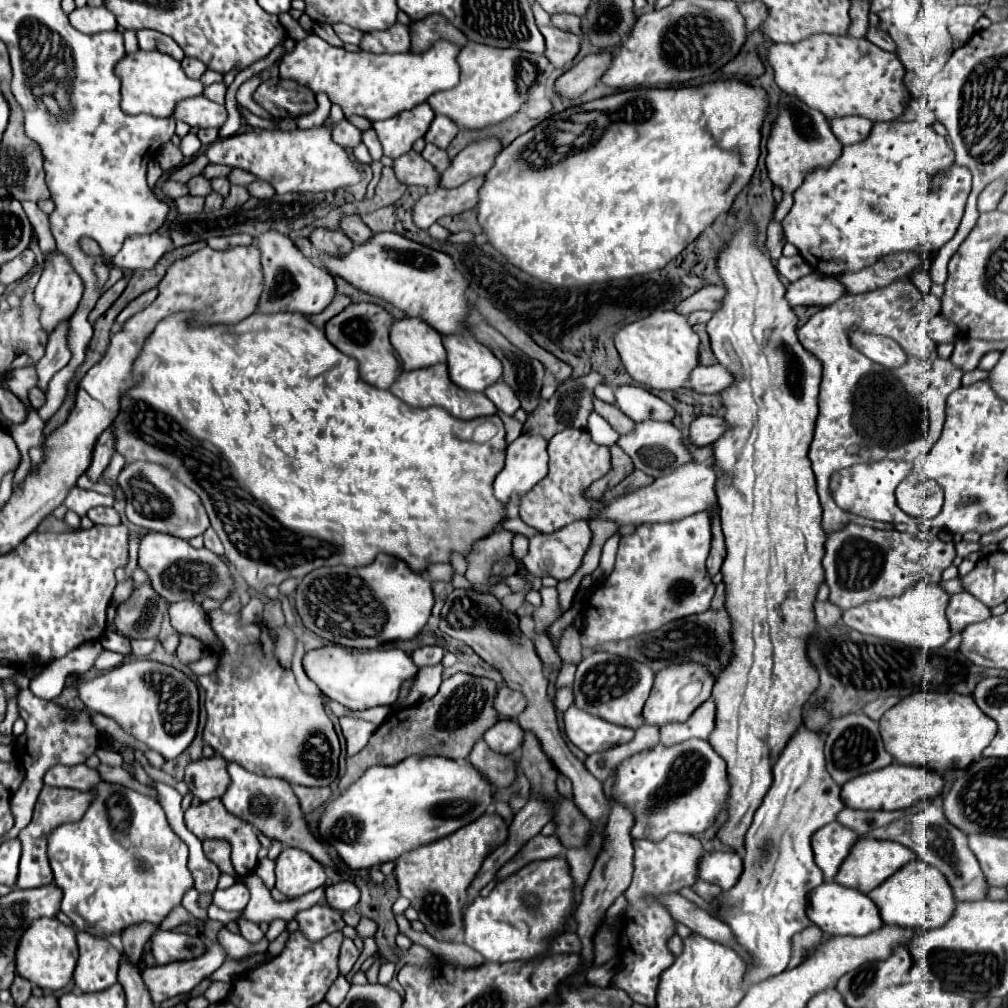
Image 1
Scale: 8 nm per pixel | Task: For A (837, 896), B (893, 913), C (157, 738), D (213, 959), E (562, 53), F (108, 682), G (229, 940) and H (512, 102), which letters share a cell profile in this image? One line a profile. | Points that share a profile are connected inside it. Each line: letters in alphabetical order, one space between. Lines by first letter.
A
B
C F
D
E
G
H

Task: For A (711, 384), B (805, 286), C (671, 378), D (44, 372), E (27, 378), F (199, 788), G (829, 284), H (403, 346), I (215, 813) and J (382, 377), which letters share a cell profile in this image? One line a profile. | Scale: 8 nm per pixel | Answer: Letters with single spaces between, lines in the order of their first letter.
A
B G
C
D
E
F
H
I
J

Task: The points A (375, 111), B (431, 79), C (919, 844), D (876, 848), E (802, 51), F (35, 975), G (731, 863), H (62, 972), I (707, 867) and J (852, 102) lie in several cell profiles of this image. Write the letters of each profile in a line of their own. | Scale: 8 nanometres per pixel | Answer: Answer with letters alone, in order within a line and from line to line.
A B
C
D
E J
F H
G I

